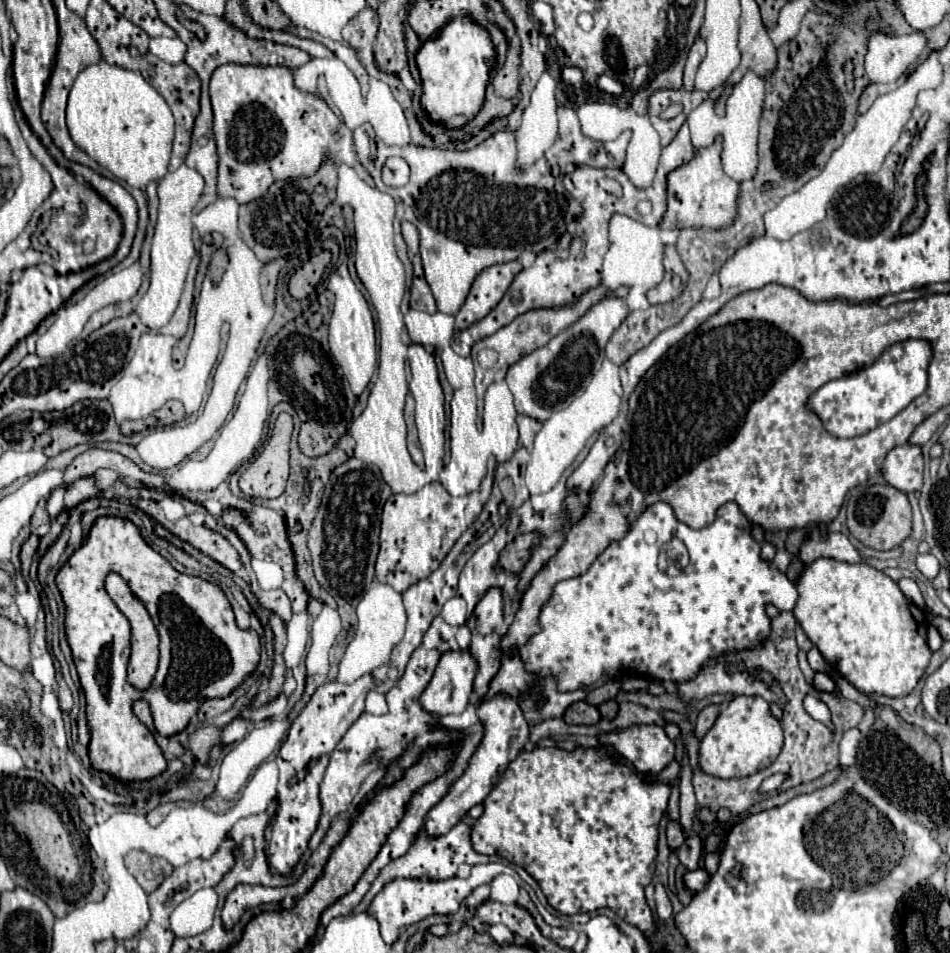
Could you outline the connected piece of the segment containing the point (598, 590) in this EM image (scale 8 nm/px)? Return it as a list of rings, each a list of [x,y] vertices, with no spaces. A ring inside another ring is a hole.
[[[656,502],[652,506],[646,508],[646,512],[632,524],[630,532],[622,538],[622,540],[616,540],[612,542],[602,554],[600,558],[594,560],[594,564],[588,568],[586,574],[578,576],[578,578],[572,578],[572,580],[566,580],[566,582],[558,582],[554,592],[552,592],[552,598],[550,602],[544,606],[542,614],[540,614],[540,632],[534,634],[526,646],[520,650],[520,656],[524,658],[526,662],[526,668],[530,672],[536,672],[540,674],[542,678],[544,676],[558,676],[558,688],[562,692],[568,692],[568,690],[576,690],[580,686],[590,686],[594,684],[600,676],[602,676],[602,670],[608,672],[608,676],[614,676],[618,670],[630,670],[630,672],[622,672],[622,674],[640,674],[640,676],[646,676],[650,680],[668,680],[668,682],[682,682],[682,680],[688,680],[692,678],[700,664],[704,660],[708,660],[710,656],[718,656],[718,654],[724,654],[728,650],[746,650],[746,648],[752,648],[756,644],[760,644],[768,632],[770,632],[770,618],[766,614],[766,604],[774,604],[776,608],[780,610],[792,610],[794,604],[796,604],[796,598],[798,598],[798,590],[796,586],[786,578],[786,574],[778,572],[778,570],[772,570],[770,568],[770,562],[764,562],[760,560],[760,546],[758,542],[750,536],[750,530],[752,530],[752,524],[746,520],[746,516],[740,512],[740,508],[736,508],[736,502],[726,502],[724,506],[718,508],[718,514],[716,514],[716,520],[700,530],[694,530],[682,522],[676,520],[676,516],[672,514],[672,508],[670,504],[664,504],[664,502]],[[672,536],[678,536],[686,548],[688,548],[688,554],[690,554],[690,562],[688,566],[678,574],[678,576],[666,576],[662,572],[658,572],[658,566],[656,566],[656,558],[658,558],[658,552],[662,548],[662,544],[670,542]]]

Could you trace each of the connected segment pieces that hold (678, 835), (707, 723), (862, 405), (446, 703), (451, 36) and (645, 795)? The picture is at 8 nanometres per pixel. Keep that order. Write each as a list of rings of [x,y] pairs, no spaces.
[[[670,820],[668,826],[666,826],[666,838],[668,838],[668,846],[674,850],[678,848],[682,842],[684,842],[684,832],[682,832],[682,826],[676,822],[676,820]]]
[[[708,704],[698,712],[698,718],[696,718],[696,736],[698,738],[702,738],[712,728],[718,714],[720,714],[720,704]]]
[[[906,340],[900,344],[892,344],[872,366],[866,366],[850,376],[824,384],[810,396],[808,406],[820,416],[824,428],[832,436],[838,438],[860,436],[888,422],[900,410],[904,410],[916,396],[924,394],[928,386],[926,370],[930,358],[932,350],[926,340]]]
[[[462,650],[454,652],[444,652],[432,680],[424,688],[420,696],[420,704],[426,712],[438,712],[438,714],[460,714],[470,702],[472,690],[474,690],[474,676],[478,670],[478,662],[474,660],[472,654],[464,654]]]
[[[466,14],[450,18],[432,38],[424,40],[416,52],[416,64],[422,78],[420,104],[430,120],[448,128],[468,124],[484,104],[484,90],[494,62],[496,50],[488,30]]]
[[[534,748],[534,750],[522,750],[506,768],[506,772],[500,776],[500,782],[492,788],[488,798],[482,802],[484,812],[472,826],[472,844],[478,854],[486,856],[502,856],[510,864],[522,866],[542,888],[542,892],[548,898],[548,904],[558,910],[560,914],[576,914],[576,912],[592,912],[598,908],[610,908],[614,910],[622,920],[628,924],[638,926],[642,932],[648,932],[654,928],[654,918],[652,910],[646,904],[644,898],[644,886],[650,884],[654,876],[654,858],[656,858],[656,842],[658,842],[658,822],[666,812],[668,806],[668,796],[670,796],[670,786],[664,784],[648,784],[644,776],[628,768],[626,764],[614,764],[614,760],[606,760],[602,752],[582,752],[582,748],[574,748],[572,752],[562,750],[562,748]]]

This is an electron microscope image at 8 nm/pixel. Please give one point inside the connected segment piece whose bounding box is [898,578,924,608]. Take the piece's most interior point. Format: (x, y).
(909, 588)

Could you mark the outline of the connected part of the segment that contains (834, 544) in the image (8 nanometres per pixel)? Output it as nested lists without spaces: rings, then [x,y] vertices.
[[[814,530],[810,534],[810,538],[802,544],[800,558],[804,564],[810,564],[812,560],[816,560],[820,556],[832,556],[832,558],[848,562],[848,564],[862,562],[862,554],[850,544],[850,540],[844,534],[828,532],[822,536],[818,530]]]

